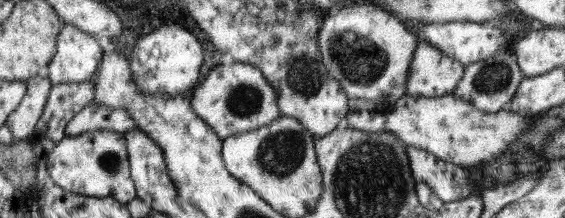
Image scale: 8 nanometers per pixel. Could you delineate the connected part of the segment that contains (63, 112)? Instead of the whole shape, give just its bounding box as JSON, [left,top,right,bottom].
[28,79,94,145]

